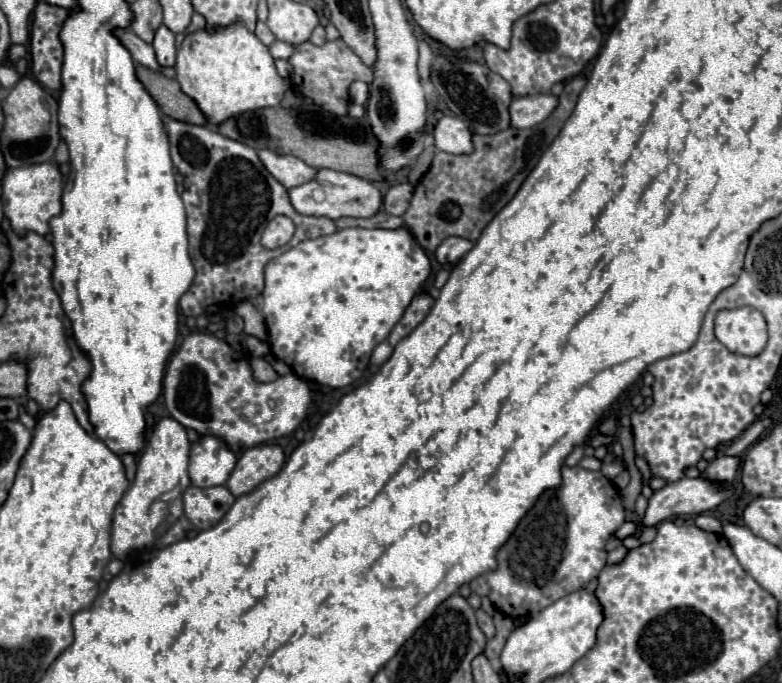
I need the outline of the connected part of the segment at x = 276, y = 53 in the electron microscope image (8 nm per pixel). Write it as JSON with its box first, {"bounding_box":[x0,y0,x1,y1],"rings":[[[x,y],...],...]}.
{"bounding_box":[269,42,293,60],"rings":[[[275,42],[271,48],[269,48],[269,52],[271,52],[271,56],[277,60],[277,58],[281,58],[281,60],[289,60],[289,56],[293,54],[293,46],[291,44],[287,44],[287,42]]]}

